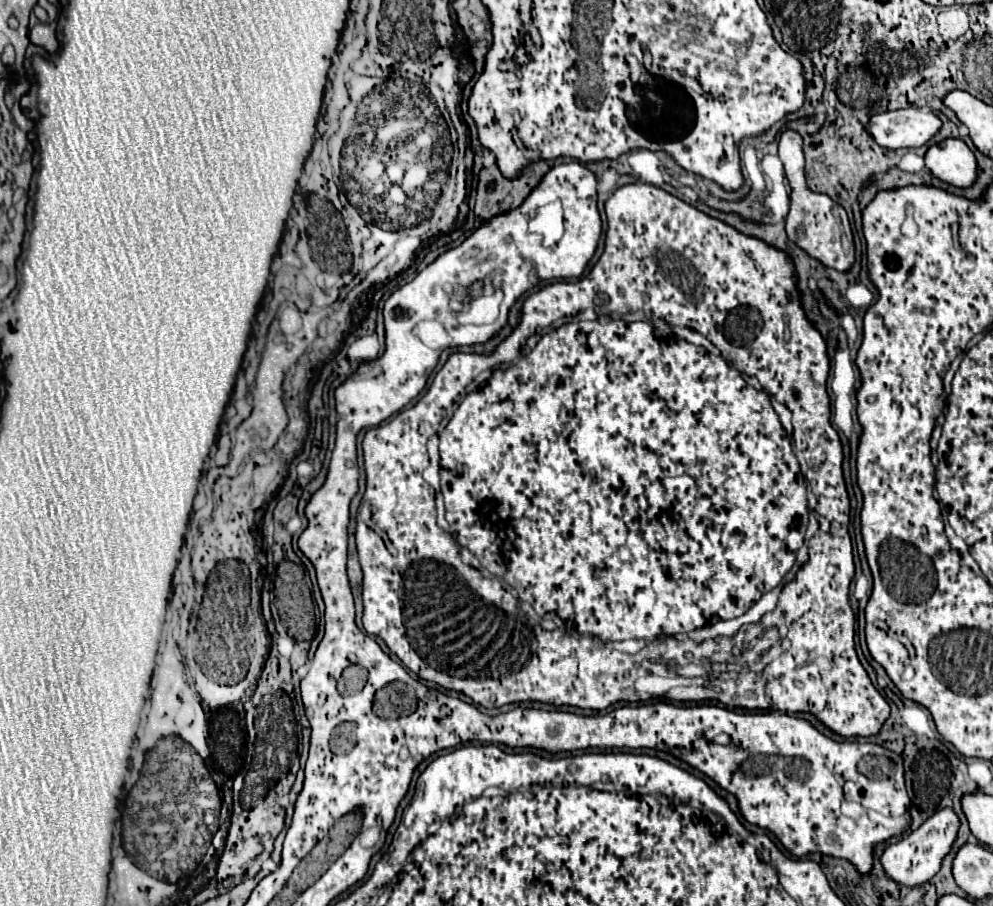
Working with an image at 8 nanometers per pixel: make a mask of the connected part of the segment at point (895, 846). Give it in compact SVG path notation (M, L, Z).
M952 809L934 813L916 831L912 831L910 835L900 839L898 843L892 843L884 849L884 853L880 857L880 863L886 871L886 875L892 881L896 881L900 885L906 885L906 887L916 887L916 885L922 885L922 883L930 881L940 869L942 857L950 851L950 847L956 839L956 833L958 833L958 825L960 825L960 821L952 813Z

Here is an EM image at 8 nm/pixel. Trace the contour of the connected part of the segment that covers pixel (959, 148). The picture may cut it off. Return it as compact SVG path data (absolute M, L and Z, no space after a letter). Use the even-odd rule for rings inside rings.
M954 137L930 145L926 151L926 167L940 181L956 187L970 187L976 179L974 153L962 139Z

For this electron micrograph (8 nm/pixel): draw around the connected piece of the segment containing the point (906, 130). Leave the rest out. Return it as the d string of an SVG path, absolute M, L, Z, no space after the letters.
M898 109L872 115L866 131L880 147L900 149L928 143L940 125L940 119L928 109Z

